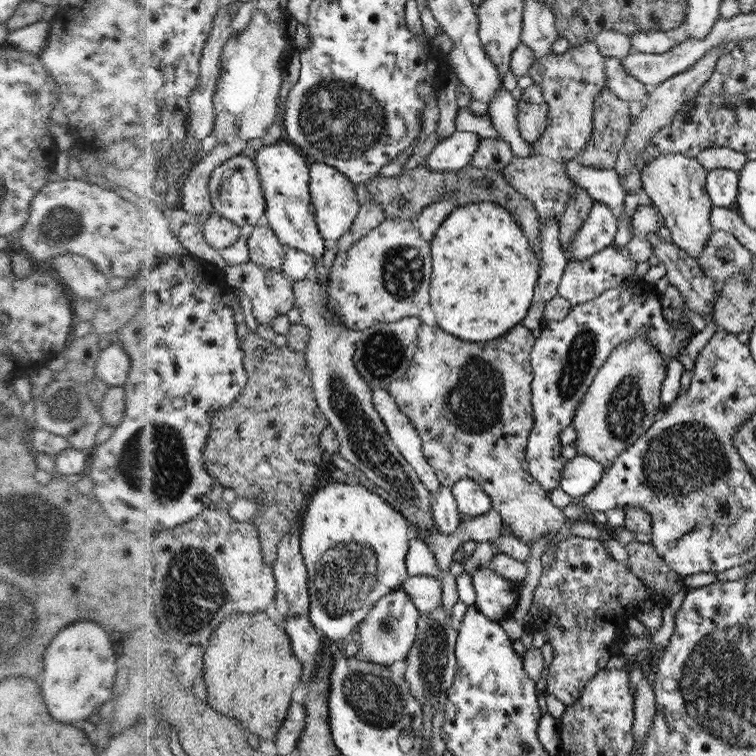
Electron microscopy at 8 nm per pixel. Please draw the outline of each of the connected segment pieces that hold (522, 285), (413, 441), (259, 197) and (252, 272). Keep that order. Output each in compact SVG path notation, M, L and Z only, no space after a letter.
M491 201L455 207L442 222L431 246L433 280L430 285L430 306L442 330L468 342L494 341L510 333L529 314L540 266L528 236L505 207Z
M375 389L374 404L386 421L390 438L396 443L398 450L414 467L418 477L429 487L429 490L434 494L438 493L438 489L441 488L441 481L434 468L426 461L425 454L422 453L422 439L414 427L414 422L410 421L410 417L394 401L389 389Z
M243 154L235 156L214 172L213 181L210 182L215 210L248 230L260 224L268 211L268 199L262 181L256 159L252 160Z
M248 261L243 265L230 265L226 268L226 276L233 287L241 289L253 303L254 316L259 324L268 323L272 326L272 320L278 315L288 314L297 305L295 283L292 284L284 271L274 271L272 267L258 265L256 261Z

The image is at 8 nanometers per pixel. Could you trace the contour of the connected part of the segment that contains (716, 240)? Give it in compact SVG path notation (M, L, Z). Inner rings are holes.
M713 230L697 261L704 274L720 282L752 268L753 254L728 232Z

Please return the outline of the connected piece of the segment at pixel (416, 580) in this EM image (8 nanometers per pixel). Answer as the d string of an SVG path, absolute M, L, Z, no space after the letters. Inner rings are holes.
M425 575L408 577L401 588L411 598L420 615L433 612L442 603L443 591L437 578Z

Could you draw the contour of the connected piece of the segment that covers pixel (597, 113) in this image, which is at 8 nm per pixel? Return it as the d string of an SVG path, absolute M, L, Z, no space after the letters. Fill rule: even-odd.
M605 87L601 90L601 96L593 107L593 135L589 139L588 145L576 156L576 162L580 163L581 166L594 169L614 169L618 159L618 152L625 144L631 126L628 102L617 98L612 94L612 90Z

